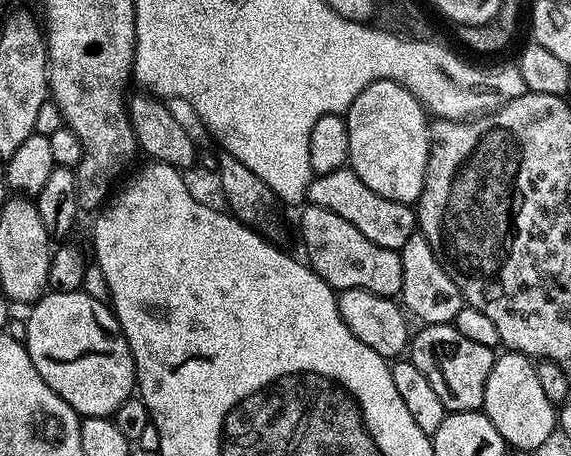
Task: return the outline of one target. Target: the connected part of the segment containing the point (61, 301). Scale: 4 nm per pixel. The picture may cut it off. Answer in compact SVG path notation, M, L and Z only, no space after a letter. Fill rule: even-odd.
M48 290L35 300L30 308L31 316L26 316L27 337L25 346L37 373L80 417L111 417L126 399L132 398L136 390L135 362L123 331L115 320L115 313L107 303L89 297L87 292Z

